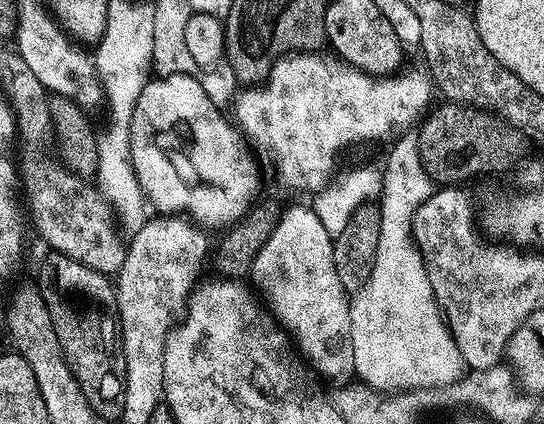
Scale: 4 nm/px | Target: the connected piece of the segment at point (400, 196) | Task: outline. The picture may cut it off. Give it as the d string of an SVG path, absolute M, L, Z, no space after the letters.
M410 134L402 140L397 140L393 144L393 149L389 152L389 157L383 163L383 201L380 205L381 209L381 233L379 234L379 246L375 250L375 258L373 259L373 269L371 270L371 278L367 278L367 286L363 286L363 290L359 290L351 300L349 309L351 310L351 346L355 346L355 376L362 384L369 385L372 389L382 394L408 392L410 389L416 388L443 388L448 384L455 383L467 372L467 365L463 354L459 354L459 346L455 342L453 335L449 333L449 325L445 322L440 304L437 303L435 294L431 290L431 278L427 278L427 270L425 263L421 257L421 251L417 249L417 243L413 240L413 213L417 212L423 206L426 199L433 195L435 185L433 179L427 174L427 170L423 166L423 162L419 158L419 150L417 149L417 137Z

